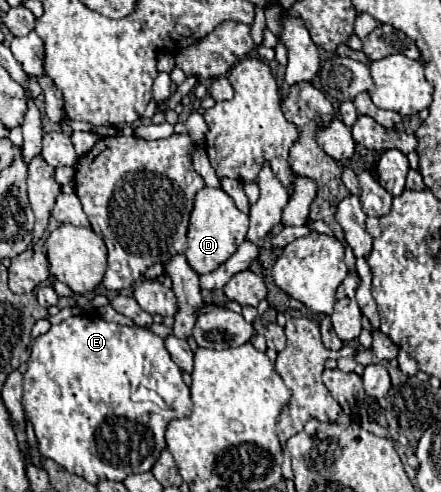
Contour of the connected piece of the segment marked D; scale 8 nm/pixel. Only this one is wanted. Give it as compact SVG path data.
M202 188L196 194L194 210L188 224L188 246L186 246L186 260L196 274L208 274L224 264L238 246L246 240L248 232L248 216L242 214L234 204L232 198L222 188Z

